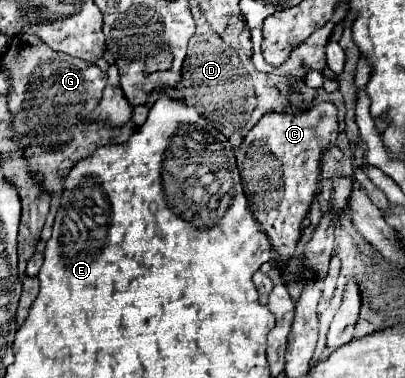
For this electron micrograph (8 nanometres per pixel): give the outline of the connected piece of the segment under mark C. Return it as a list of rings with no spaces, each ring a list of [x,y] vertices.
[[[290,88],[288,100],[286,112],[266,112],[234,150],[250,210],[280,256],[280,264],[288,264],[296,252],[302,220],[318,192],[322,156],[338,136],[338,108],[332,102],[320,102],[302,110],[304,98],[296,88]]]

